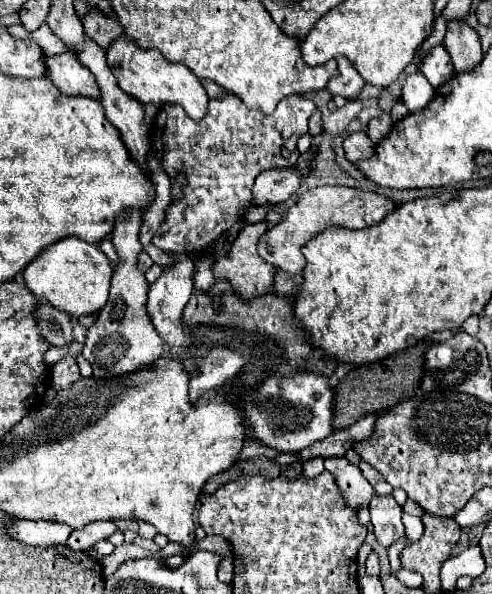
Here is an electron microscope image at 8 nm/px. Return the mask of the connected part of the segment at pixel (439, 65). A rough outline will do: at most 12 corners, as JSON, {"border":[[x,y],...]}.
{"border":[[444,46],[432,48],[420,70],[434,88],[456,74]]}

